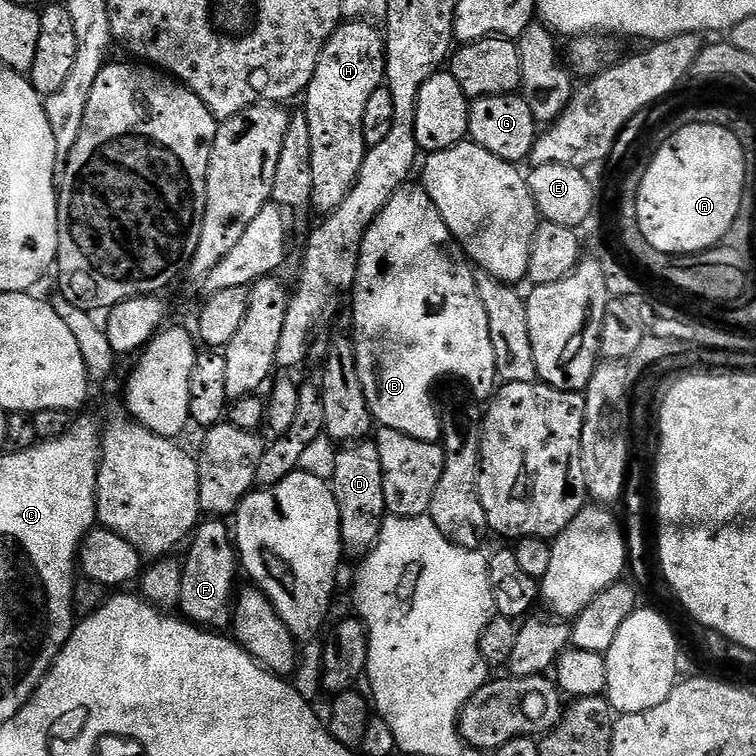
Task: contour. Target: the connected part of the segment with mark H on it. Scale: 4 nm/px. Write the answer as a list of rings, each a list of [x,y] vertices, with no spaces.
[[[363,19],[341,23],[326,42],[303,97],[302,111],[310,122],[310,154],[314,166],[311,207],[317,208],[320,214],[327,214],[342,206],[346,194],[350,194],[361,168],[366,164],[362,114],[370,94],[385,83],[386,40],[381,29],[379,32],[375,26],[375,23]]]

